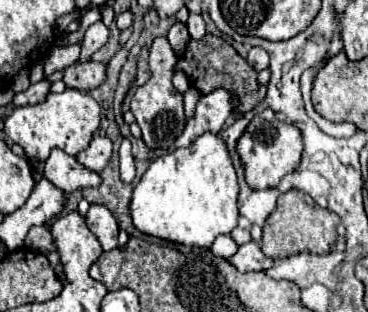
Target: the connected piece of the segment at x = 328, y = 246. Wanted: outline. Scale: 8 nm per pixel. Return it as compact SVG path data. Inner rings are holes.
M288 190L278 198L276 210L268 216L264 226L264 238L262 238L262 252L268 258L280 260L288 258L292 254L300 252L314 252L314 254L326 254L336 246L336 226L340 224L340 218L318 206L312 196L308 196L302 190Z

